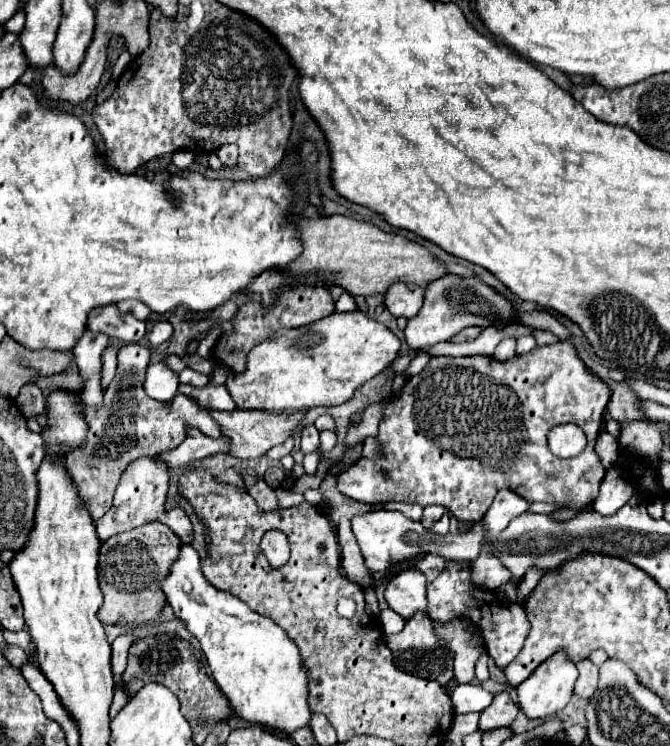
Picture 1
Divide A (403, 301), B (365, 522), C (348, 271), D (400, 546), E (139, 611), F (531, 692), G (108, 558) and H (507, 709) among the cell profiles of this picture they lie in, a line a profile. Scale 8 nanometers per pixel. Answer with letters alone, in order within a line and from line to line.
A
B D
C
E G
F
H

